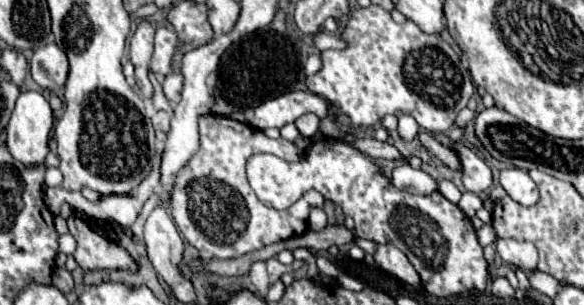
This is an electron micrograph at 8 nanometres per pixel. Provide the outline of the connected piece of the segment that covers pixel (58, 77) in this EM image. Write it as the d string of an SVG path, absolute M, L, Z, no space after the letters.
M55 43L35 49L31 57L31 75L37 85L49 91L57 91L65 85L67 71L67 55Z

